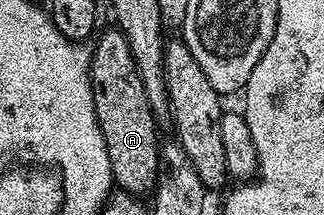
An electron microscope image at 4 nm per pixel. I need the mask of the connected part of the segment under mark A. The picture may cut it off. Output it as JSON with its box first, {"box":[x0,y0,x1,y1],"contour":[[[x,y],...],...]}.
{"box":[89,26,159,197],"contour":[[[110,26],[102,34],[101,41],[92,45],[89,77],[95,98],[95,118],[99,118],[99,130],[103,130],[103,142],[107,142],[107,158],[111,158],[114,185],[132,196],[144,197],[152,193],[157,182],[159,120],[149,109],[149,99],[143,90],[127,38],[116,27]]]}

